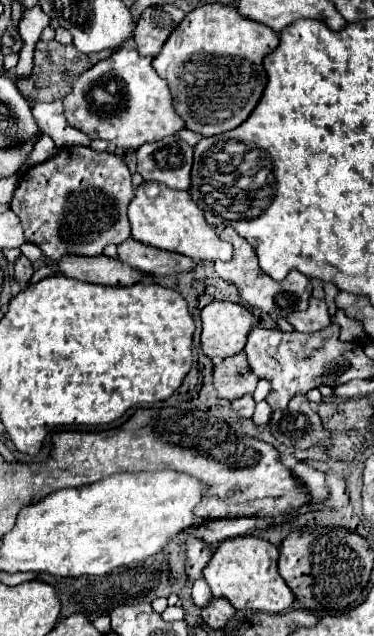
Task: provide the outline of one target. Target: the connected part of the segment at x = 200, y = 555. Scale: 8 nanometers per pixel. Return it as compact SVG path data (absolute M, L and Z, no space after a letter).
M188 537L186 547L188 547L188 551L186 551L188 553L186 573L188 573L188 581L194 583L196 579L202 577L202 569L210 561L210 551L208 551L208 545L204 541L194 539L194 537Z

